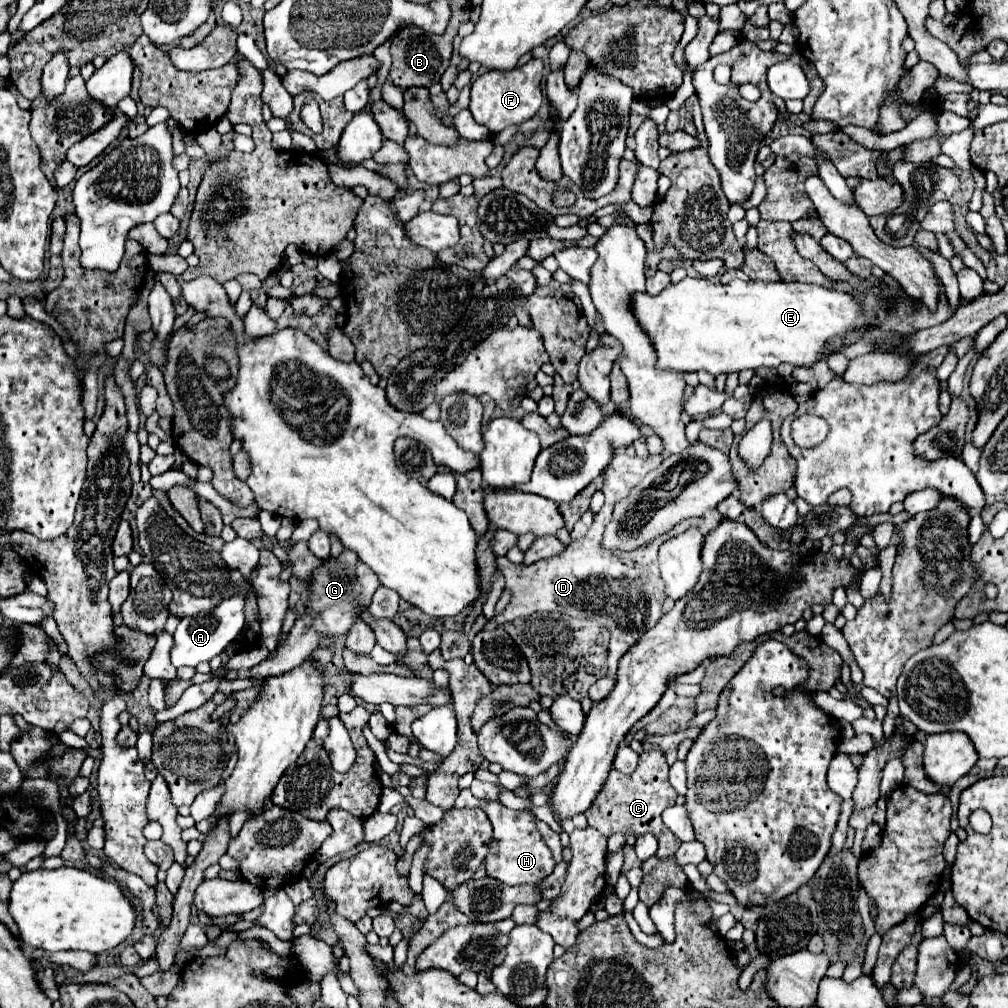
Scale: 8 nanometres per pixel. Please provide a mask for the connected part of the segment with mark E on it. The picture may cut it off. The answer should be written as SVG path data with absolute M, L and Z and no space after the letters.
M684 278L678 284L670 284L668 288L664 288L658 296L650 296L648 292L636 292L632 296L632 314L638 320L638 324L642 326L642 330L648 334L650 342L654 344L656 350L656 364L658 368L666 370L676 370L676 372L698 372L698 370L706 370L712 376L718 374L730 374L730 372L740 372L746 368L760 368L760 366L768 366L768 368L776 368L780 362L790 362L792 366L812 366L816 360L820 360L820 352L824 342L834 336L834 334L848 334L848 332L858 332L858 328L866 328L868 324L874 324L874 312L862 312L858 300L854 300L850 294L838 292L836 288L822 288L822 286L814 286L814 284L800 284L800 282L742 282L742 280L732 280L730 284L722 286L720 282L712 282L708 278Z

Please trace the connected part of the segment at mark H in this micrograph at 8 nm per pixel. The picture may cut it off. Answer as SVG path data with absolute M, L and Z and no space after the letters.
M462 789L460 796L454 802L454 808L470 808L470 810L482 808L490 816L490 822L494 826L494 838L490 844L490 854L486 856L488 876L492 876L504 884L516 886L516 884L534 884L534 882L546 878L554 870L556 862L552 858L550 848L544 844L542 836L534 828L532 812L510 810L498 800L480 800L480 798L474 797L469 789Z

